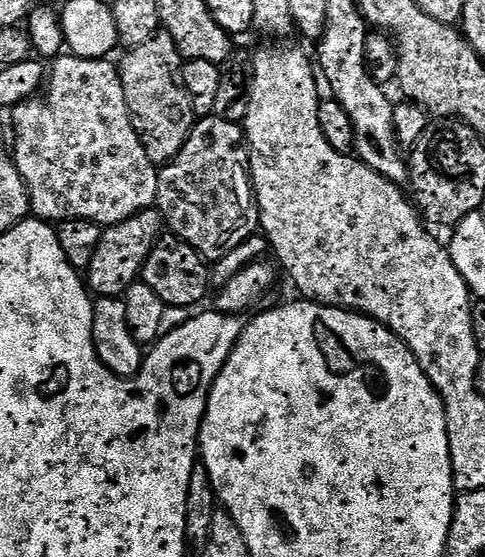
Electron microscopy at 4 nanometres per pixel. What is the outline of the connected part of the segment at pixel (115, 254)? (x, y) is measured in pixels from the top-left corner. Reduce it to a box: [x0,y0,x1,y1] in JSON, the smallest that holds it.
[87,207,165,298]

